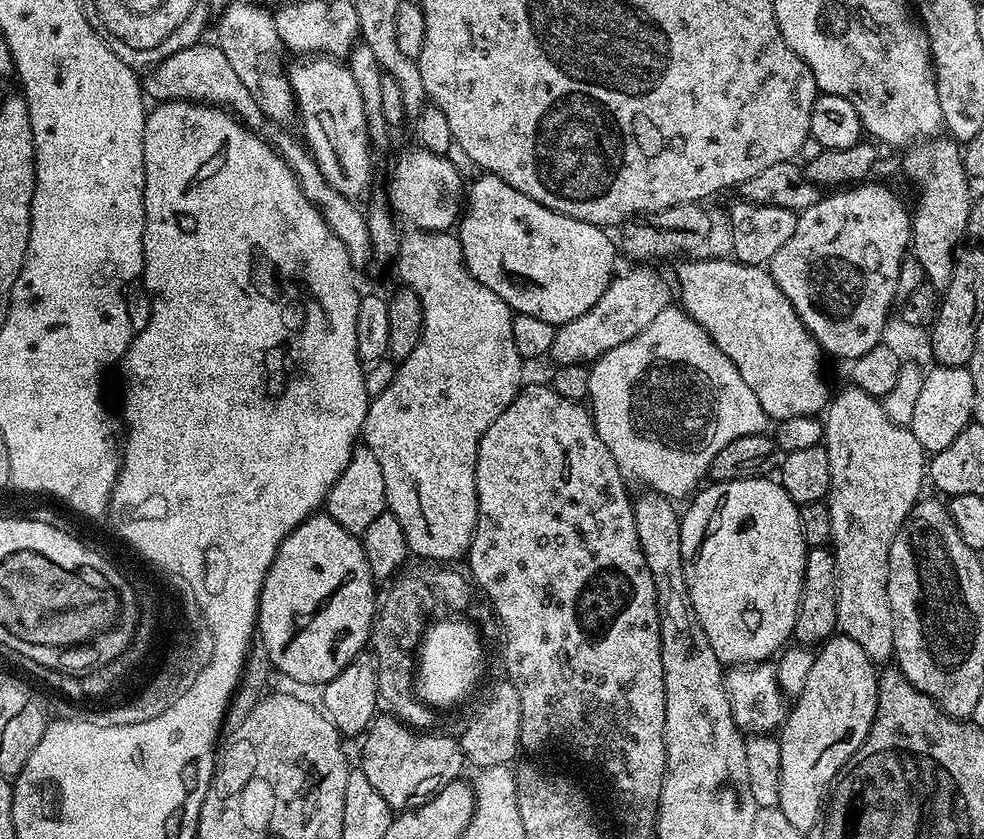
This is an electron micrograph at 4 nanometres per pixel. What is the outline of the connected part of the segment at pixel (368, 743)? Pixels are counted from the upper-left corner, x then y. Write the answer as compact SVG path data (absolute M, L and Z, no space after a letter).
M380 714L369 726L366 735L363 737L364 753L360 756L359 771L366 774L370 786L386 798L386 802L397 813L405 812L408 809L422 806L427 800L439 794L444 786L461 775L463 768L466 768L464 751L460 749L459 739L448 736L423 736L420 732L414 732L407 723L397 719L393 715Z

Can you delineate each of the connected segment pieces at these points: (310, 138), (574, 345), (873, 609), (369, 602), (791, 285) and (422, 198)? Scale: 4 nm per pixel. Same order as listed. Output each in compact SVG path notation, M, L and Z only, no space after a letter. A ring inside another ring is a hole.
M316 56L308 58L304 68L291 65L288 81L296 95L299 127L304 127L303 143L311 153L326 182L344 196L360 198L372 184L372 157L374 151L369 143L363 100L358 94L357 83L347 63L336 58Z
M636 266L633 272L625 276L617 275L610 282L606 294L582 314L582 318L574 318L570 322L559 325L554 338L554 346L550 353L551 359L556 359L557 365L583 364L591 365L602 354L614 350L616 346L622 346L624 342L630 342L654 318L660 311L669 307L674 300L674 292L668 289L668 284L656 272L651 272L651 267Z
M845 386L837 396L835 393L831 397L823 425L822 447L828 451L832 475L832 488L826 503L832 523L830 544L836 554L836 627L843 635L854 638L873 662L891 661L894 656L894 622L888 601L888 555L904 519L921 499L920 487L926 484L926 453L918 438L914 438L911 427L890 422L877 397L851 386Z
M320 510L306 517L278 546L278 554L266 574L264 585L260 591L258 635L260 635L262 641L266 644L267 653L270 654L270 662L272 663L273 669L277 673L280 671L282 675L289 676L296 684L317 684L317 686L329 684L334 677L342 674L342 670L346 670L346 666L350 666L350 662L358 653L365 651L372 632L372 620L375 618L377 597L378 584L370 574L370 566L366 562L366 554L364 553L364 545L361 537L350 534L350 530L342 530L342 526L338 526L338 522L334 522L334 518L330 518L327 511Z
M861 182L855 186L845 187L843 190L833 191L836 192L833 196L825 195L817 204L799 213L796 217L794 234L790 234L790 238L784 243L782 250L778 250L778 254L774 254L774 258L770 262L770 271L774 282L778 282L782 294L786 294L790 306L794 308L808 333L820 343L821 349L827 355L829 352L830 355L837 356L838 359L845 360L845 362L858 359L862 354L866 354L866 350L874 350L874 346L885 339L884 323L888 320L888 311L892 308L892 300L894 301L897 297L898 270L909 251L912 238L912 218L909 209L904 209L903 202L886 185L872 183Z
M414 148L403 162L402 184L395 186L390 206L402 222L409 223L409 227L426 232L447 232L457 223L466 188L460 185L460 172L450 161L449 157Z

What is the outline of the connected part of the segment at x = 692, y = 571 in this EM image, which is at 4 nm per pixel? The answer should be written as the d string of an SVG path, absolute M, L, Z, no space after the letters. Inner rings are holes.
M755 476L749 480L731 480L721 484L709 483L707 485L709 488L701 487L691 497L690 503L692 505L686 510L683 509L680 518L682 566L686 574L686 586L690 594L690 602L694 606L694 614L698 614L698 622L702 622L702 630L706 630L706 638L710 638L710 646L714 646L714 654L718 654L721 664L725 666L747 666L771 661L793 639L794 622L798 618L804 567L806 566L809 547L802 538L799 507L790 498L790 494L786 494L786 490L779 482L775 479L768 479L764 476Z

